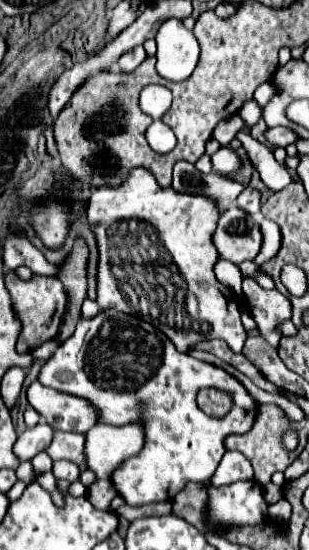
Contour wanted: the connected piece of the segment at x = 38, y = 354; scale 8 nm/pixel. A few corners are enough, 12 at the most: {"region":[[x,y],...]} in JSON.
{"region":[[55,339],[33,349],[33,359],[49,359],[59,347]]}

